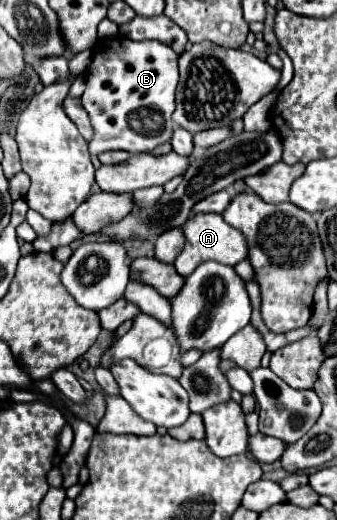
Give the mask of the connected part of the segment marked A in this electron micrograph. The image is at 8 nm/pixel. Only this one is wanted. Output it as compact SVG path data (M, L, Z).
M195 214L191 220L183 224L183 232L187 238L185 248L173 262L175 270L181 276L189 276L189 272L193 272L193 268L197 268L197 264L205 260L217 260L219 264L235 266L249 256L249 246L245 244L245 236L241 236L241 232L237 232L233 226L225 224L221 214Z

